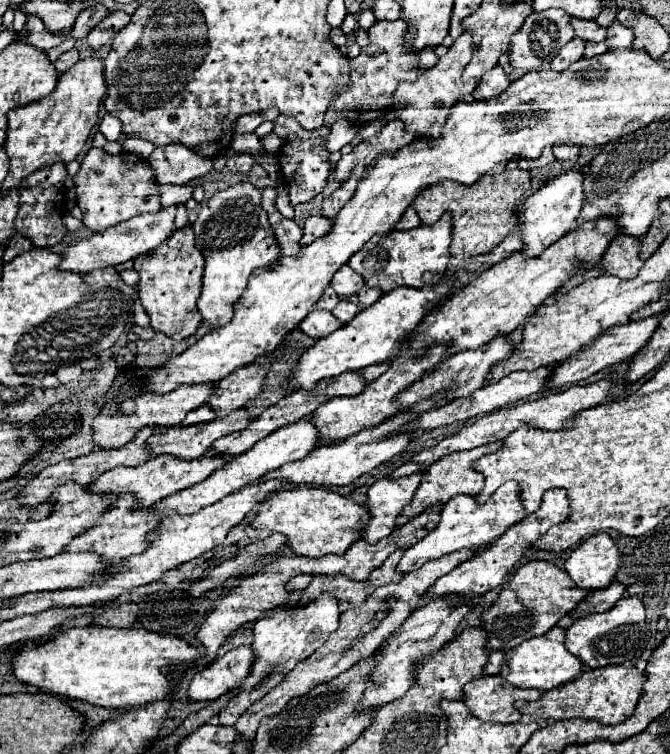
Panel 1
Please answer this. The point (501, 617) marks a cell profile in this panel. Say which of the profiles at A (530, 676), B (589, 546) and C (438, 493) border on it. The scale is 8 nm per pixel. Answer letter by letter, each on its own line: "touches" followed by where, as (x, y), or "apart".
A: touches (531, 638)
B: touches (574, 582)
C: apart

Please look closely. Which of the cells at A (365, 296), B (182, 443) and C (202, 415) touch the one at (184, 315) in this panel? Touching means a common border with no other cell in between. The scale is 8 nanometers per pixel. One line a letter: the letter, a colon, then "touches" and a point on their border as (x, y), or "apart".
A: apart
B: apart
C: apart

